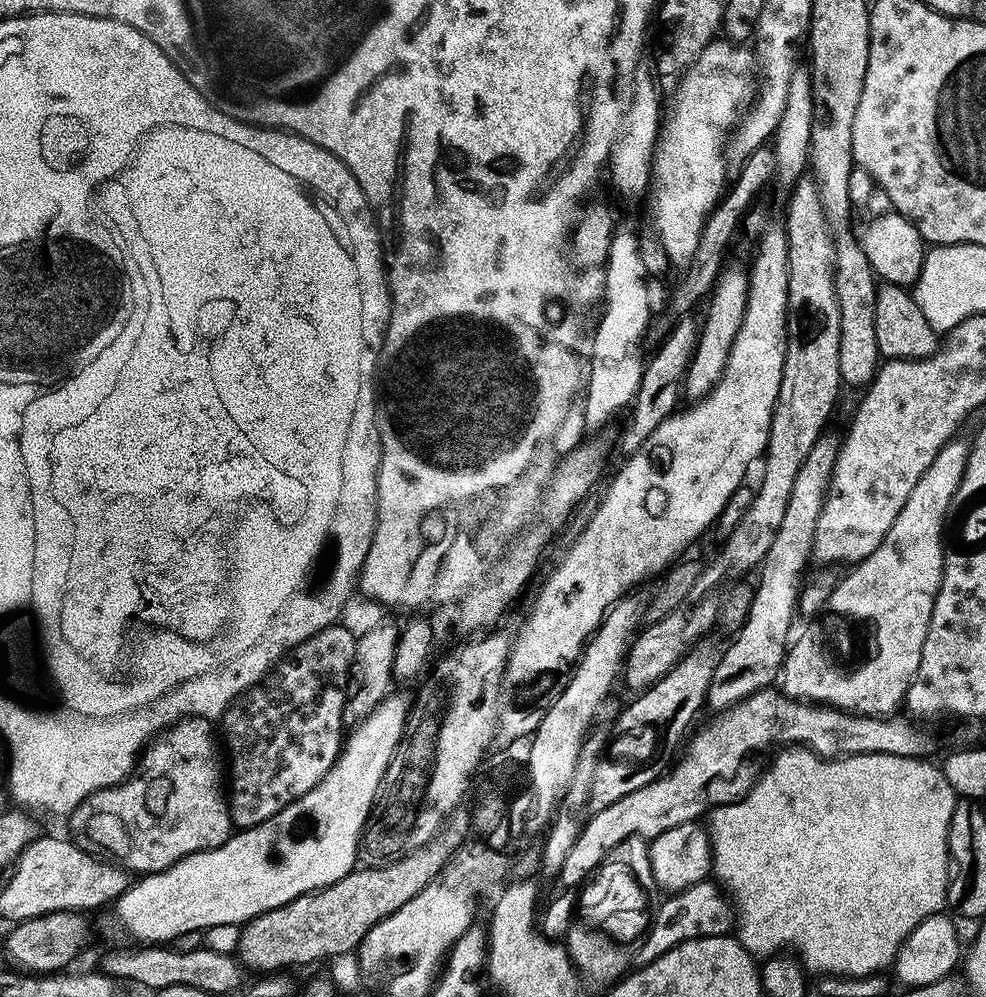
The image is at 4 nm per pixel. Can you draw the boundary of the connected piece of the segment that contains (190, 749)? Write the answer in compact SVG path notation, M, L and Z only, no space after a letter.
M185 716L177 720L175 724L165 728L164 731L159 733L159 735L157 735L155 739L153 739L151 743L149 743L147 747L145 747L144 751L140 753L136 762L136 766L132 769L132 774L128 777L127 780L123 780L123 782L121 782L120 784L111 784L109 788L100 788L97 790L97 792L91 792L90 795L88 795L88 797L84 799L82 803L80 803L80 805L77 806L76 809L74 809L72 813L67 817L68 824L70 827L72 827L72 833L70 833L70 839L72 843L78 845L79 848L81 848L81 850L83 850L84 852L89 852L91 856L107 858L109 861L111 861L111 863L127 870L129 873L132 874L164 872L166 869L169 868L170 865L176 864L177 862L179 862L179 860L181 860L182 858L186 858L190 854L194 854L195 852L205 852L206 850L210 850L211 848L217 848L218 846L222 846L223 844L225 844L228 840L228 837L233 835L234 825L232 820L228 817L228 802L226 799L226 788L225 785L222 783L222 760L221 757L220 760L218 757L216 757L216 744L218 748L218 740L217 737L216 740L214 737L212 737L212 728L214 732L213 721L206 719L205 716Z

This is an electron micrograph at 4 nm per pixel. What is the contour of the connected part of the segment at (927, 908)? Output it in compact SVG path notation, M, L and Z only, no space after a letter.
M784 746L775 753L776 757L768 764L768 769L760 776L760 781L753 783L749 787L746 795L730 804L721 804L711 809L712 817L706 821L706 831L711 839L711 871L716 874L714 877L715 883L722 889L723 895L730 901L731 911L734 913L734 936L739 940L740 945L746 949L753 957L767 958L773 954L779 953L781 950L790 950L786 948L793 948L795 955L798 957L799 963L803 965L809 972L816 972L815 974L830 974L836 976L871 976L879 973L887 963L888 965L893 961L896 951L900 943L908 936L910 929L913 929L916 924L921 924L923 920L935 917L935 912L940 907L945 907L945 900L947 898L948 886L950 881L950 855L948 850L948 827L951 822L951 815L954 814L955 804L958 801L955 790L950 786L950 782L946 782L943 771L939 767L936 768L932 764L927 764L924 758L917 758L914 756L891 756L890 754L878 754L871 752L870 754L858 754L857 756L841 756L839 758L829 758L820 756L816 752L812 752L809 748L802 748L799 746Z

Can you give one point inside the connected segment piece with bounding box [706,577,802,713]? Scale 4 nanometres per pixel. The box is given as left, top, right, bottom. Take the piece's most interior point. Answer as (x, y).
(753, 661)

